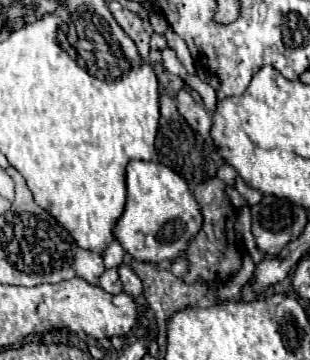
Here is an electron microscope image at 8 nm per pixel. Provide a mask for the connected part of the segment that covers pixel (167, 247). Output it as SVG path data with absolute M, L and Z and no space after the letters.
M131 161L125 173L127 183L127 205L123 215L115 225L115 239L123 245L123 249L139 259L151 263L173 261L179 257L195 233L199 233L203 215L195 195L179 173L167 169L163 163L153 161Z

